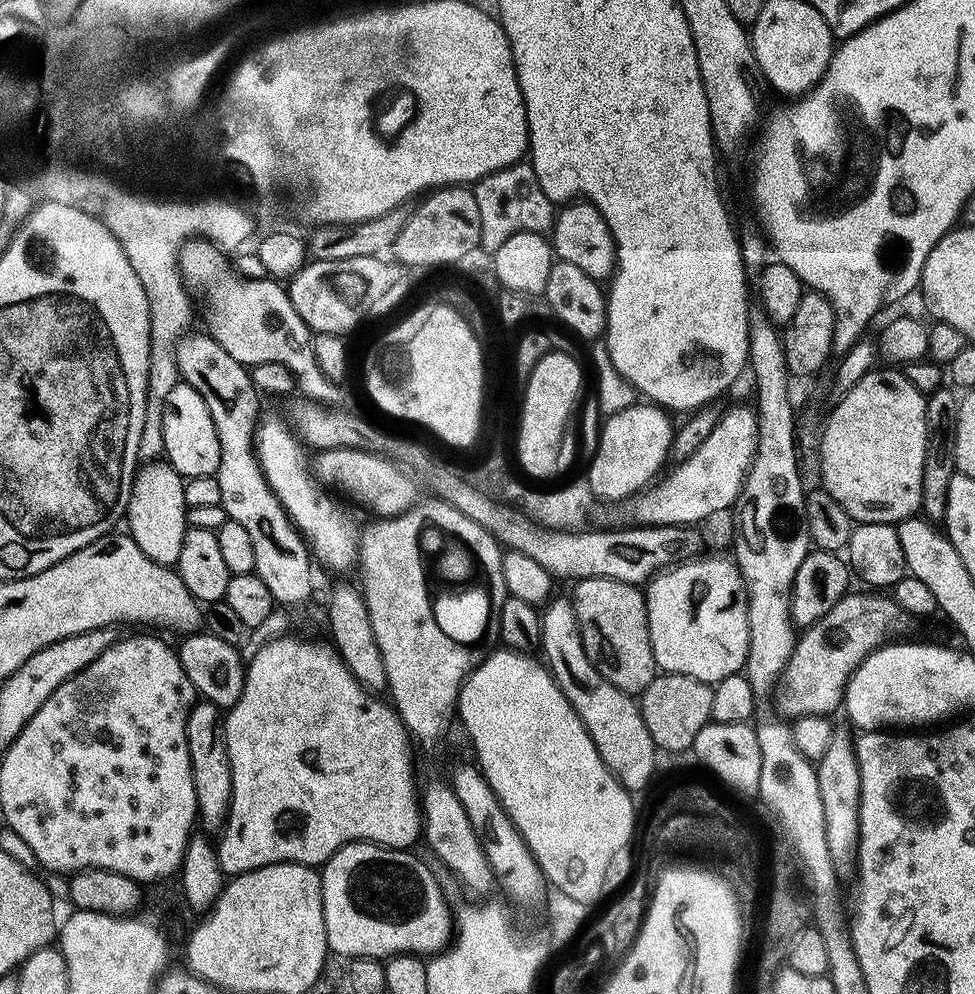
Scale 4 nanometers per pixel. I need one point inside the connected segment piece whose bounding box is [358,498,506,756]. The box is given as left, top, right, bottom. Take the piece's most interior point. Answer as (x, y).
(425, 667)

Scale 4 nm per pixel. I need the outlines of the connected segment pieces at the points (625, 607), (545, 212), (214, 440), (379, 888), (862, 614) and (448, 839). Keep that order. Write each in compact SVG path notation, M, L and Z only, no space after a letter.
M585 576L575 581L576 588L570 593L572 609L578 620L578 630L582 638L582 646L590 658L592 665L618 690L629 694L639 694L650 686L650 682L658 675L654 650L650 642L650 630L648 629L648 601L645 593L635 584L618 582L614 578L602 578L601 576Z
M521 162L492 172L473 185L475 202L478 205L480 222L481 251L494 254L506 238L518 232L547 233L554 221L555 203L546 198L545 192L538 184L537 176L531 163Z
M180 383L170 390L170 398L164 407L162 422L164 435L164 456L172 469L182 477L215 476L220 461L220 443L218 430L214 430L214 418L210 418L210 410L206 401L194 386Z
M357 842L345 844L329 858L327 864L322 868L322 883L324 886L324 921L326 922L326 938L328 947L333 953L336 952L343 958L355 958L358 956L374 956L377 958L391 958L394 956L407 956L409 954L421 958L431 958L445 947L444 939L451 937L454 932L454 916L448 913L448 904L444 901L444 896L440 893L440 884L436 881L436 876L408 850L399 848L385 848L379 844L369 844L367 842Z
M872 590L864 592L853 591L846 594L816 624L803 629L799 633L793 652L789 656L788 664L779 675L779 681L774 688L774 701L781 717L797 718L801 716L827 717L830 712L841 707L844 692L848 689L848 680L852 677L852 671L868 655L885 643L887 632L908 632L914 623L914 617L897 604L888 594L877 594Z
M432 780L428 785L423 785L422 791L419 793L420 811L422 813L422 840L428 843L428 848L472 891L478 895L484 896L491 890L492 884L494 888L494 877L492 875L492 867L486 858L486 854L482 850L482 846L478 842L478 838L474 834L474 826L470 826L470 818L466 818L466 810L462 810L462 802L458 802L458 798L454 794L451 783L440 780Z

